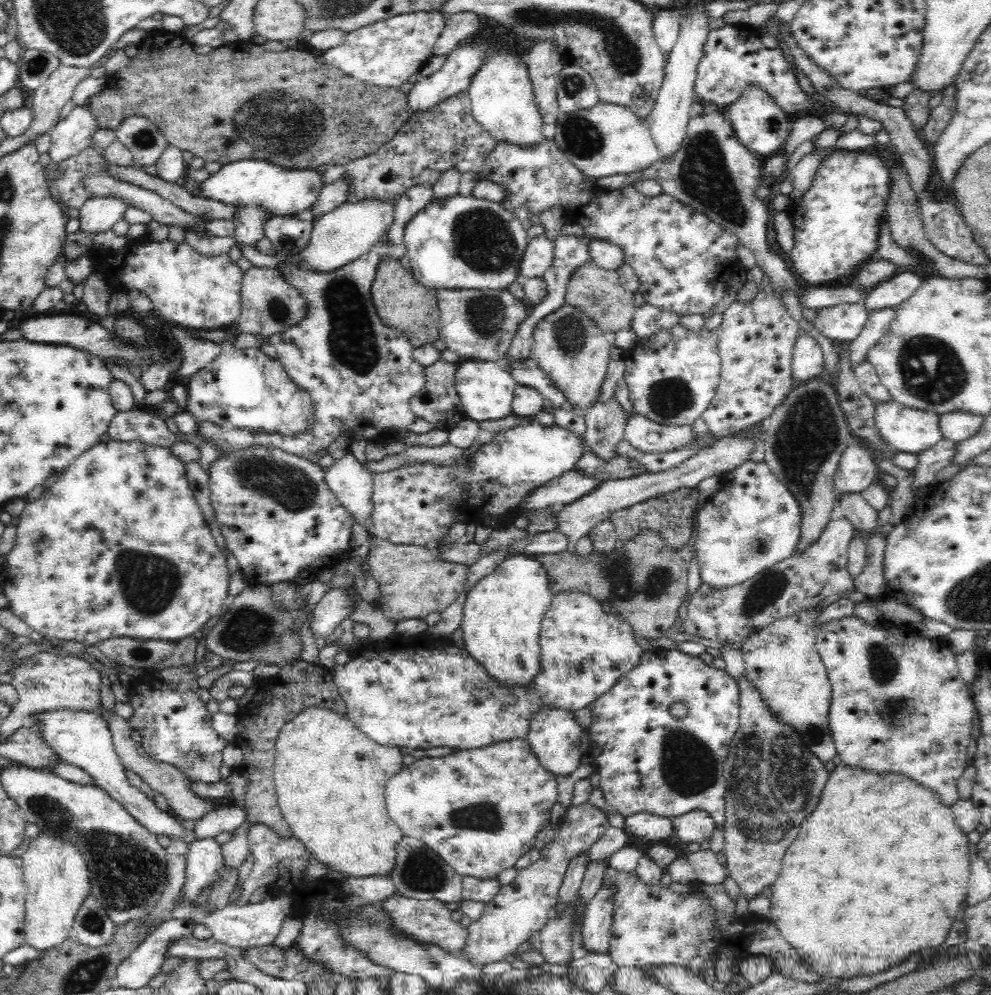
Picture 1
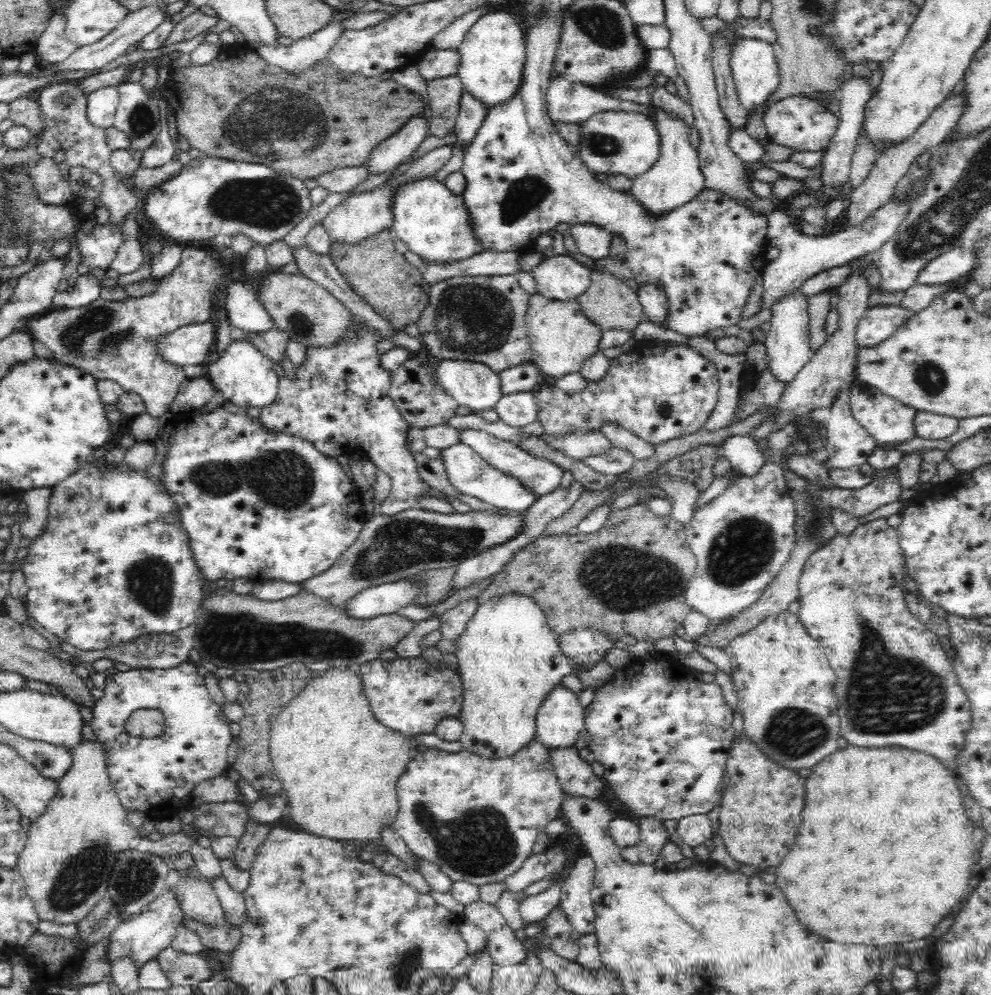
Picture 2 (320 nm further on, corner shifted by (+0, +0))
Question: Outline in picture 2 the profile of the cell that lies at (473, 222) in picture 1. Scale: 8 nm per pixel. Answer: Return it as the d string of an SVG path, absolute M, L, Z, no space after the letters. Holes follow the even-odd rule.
M435 176L422 177L420 180L404 180L402 184L396 184L390 209L390 230L394 238L402 240L408 246L408 250L418 254L425 263L464 260L483 251L468 223L470 215L464 207L462 195L452 193L444 182L436 180Z

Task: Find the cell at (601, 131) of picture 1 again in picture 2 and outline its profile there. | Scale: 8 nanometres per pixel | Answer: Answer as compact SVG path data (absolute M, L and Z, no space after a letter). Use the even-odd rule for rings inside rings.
M602 111L581 124L581 143L576 155L598 177L623 175L633 179L656 164L660 149L660 135L652 117L635 112Z

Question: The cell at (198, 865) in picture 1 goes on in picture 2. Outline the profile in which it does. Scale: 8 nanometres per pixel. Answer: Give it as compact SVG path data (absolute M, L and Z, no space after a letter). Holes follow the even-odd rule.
M164 892L154 902L148 904L147 909L141 914L130 916L110 933L105 959L111 968L118 959L130 957L134 961L136 971L139 972L144 964L155 959L164 948L171 946L184 918L179 903L172 894L172 892Z

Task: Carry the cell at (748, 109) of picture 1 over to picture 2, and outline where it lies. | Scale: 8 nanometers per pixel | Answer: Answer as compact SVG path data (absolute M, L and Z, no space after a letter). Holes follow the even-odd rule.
M751 37L739 38L730 47L729 63L737 95L742 106L749 112L764 103L764 100L776 90L776 86L780 82L781 76L776 51L776 45L770 44L766 40L752 39Z

